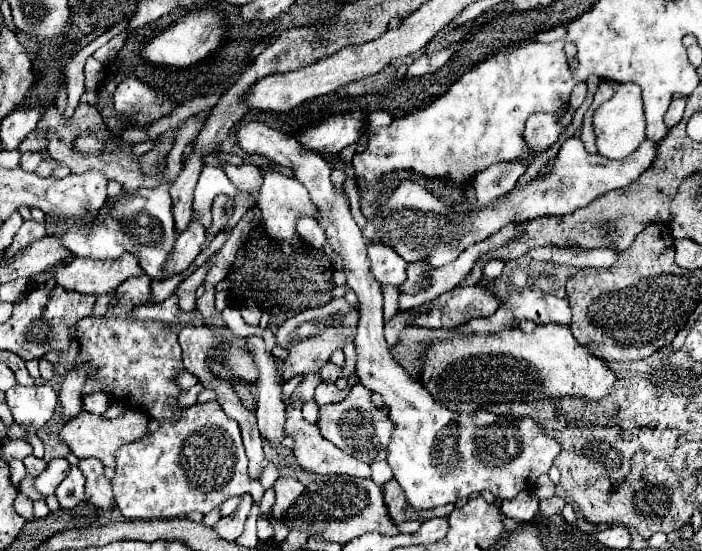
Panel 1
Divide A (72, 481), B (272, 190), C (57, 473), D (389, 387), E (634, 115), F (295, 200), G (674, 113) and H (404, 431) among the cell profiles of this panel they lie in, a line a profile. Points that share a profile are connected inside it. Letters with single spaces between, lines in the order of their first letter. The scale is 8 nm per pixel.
A
B F
C
D H
E
G

